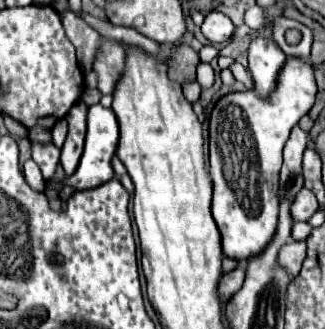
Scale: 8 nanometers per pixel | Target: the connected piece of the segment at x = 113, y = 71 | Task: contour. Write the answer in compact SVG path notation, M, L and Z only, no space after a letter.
M103 39L101 53L95 61L95 71L99 75L99 91L103 95L111 95L115 91L115 85L121 75L117 71L123 71L123 61L125 61L125 53L121 43Z

